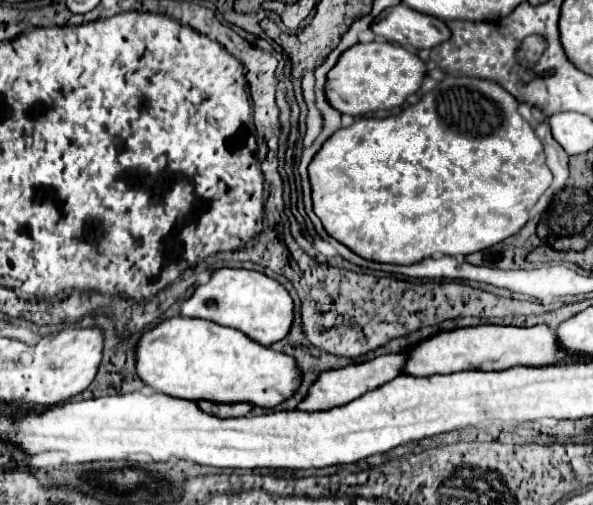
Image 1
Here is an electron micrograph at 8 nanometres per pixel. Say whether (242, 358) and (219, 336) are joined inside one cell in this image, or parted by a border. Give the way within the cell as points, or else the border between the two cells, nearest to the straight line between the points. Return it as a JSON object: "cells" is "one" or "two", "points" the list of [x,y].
{"cells":"one","points":[[243,353]]}

